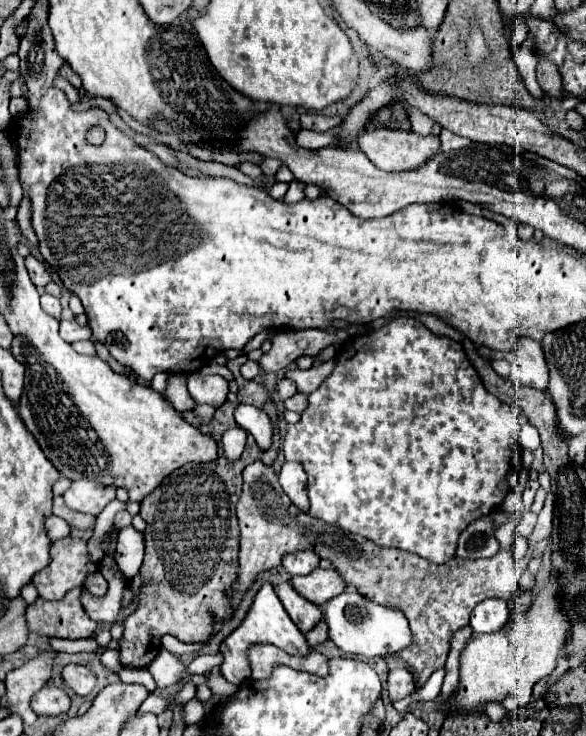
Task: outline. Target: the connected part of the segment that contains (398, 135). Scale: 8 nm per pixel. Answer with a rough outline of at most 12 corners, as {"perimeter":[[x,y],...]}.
{"perimeter":[[363,132],[357,148],[387,172],[413,170],[439,146],[433,134]]}

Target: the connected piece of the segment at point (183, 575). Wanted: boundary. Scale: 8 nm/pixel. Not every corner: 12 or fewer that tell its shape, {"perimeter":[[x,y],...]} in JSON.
{"perimeter":[[189,462],[141,502],[145,588],[119,660],[233,614],[243,466]]}

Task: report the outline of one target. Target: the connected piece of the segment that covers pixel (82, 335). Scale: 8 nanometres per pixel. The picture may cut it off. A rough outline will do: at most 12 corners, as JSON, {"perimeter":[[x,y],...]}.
{"perimeter":[[61,320],[61,338],[77,342],[91,338],[89,326]]}

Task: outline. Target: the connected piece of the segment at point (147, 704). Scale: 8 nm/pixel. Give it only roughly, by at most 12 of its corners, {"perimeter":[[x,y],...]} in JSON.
{"perimeter":[[149,694],[137,716],[161,714],[167,708],[161,696]]}

